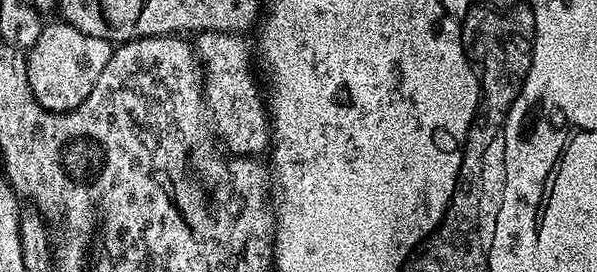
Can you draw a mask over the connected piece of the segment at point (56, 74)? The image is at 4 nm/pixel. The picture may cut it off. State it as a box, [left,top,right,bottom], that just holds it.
[27,21,114,112]

